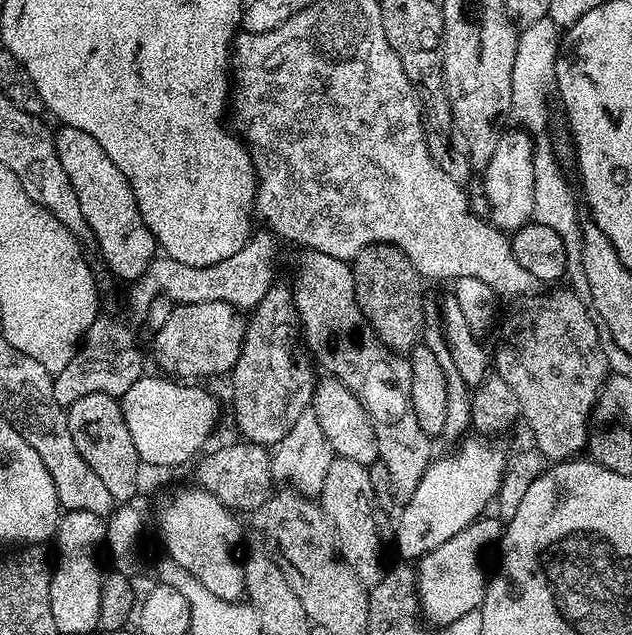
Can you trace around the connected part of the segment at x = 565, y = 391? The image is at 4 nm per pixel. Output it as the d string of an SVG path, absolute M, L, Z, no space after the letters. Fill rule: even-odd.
M559 288L548 289L551 290L548 294L536 292L514 299L510 303L511 311L503 322L503 331L499 334L495 350L493 346L494 373L505 380L509 388L513 388L522 421L527 421L527 426L535 437L534 448L552 463L571 460L584 453L591 410L595 407L599 389L609 377L607 354L599 343L601 330L588 303L581 301L570 288L555 289Z

